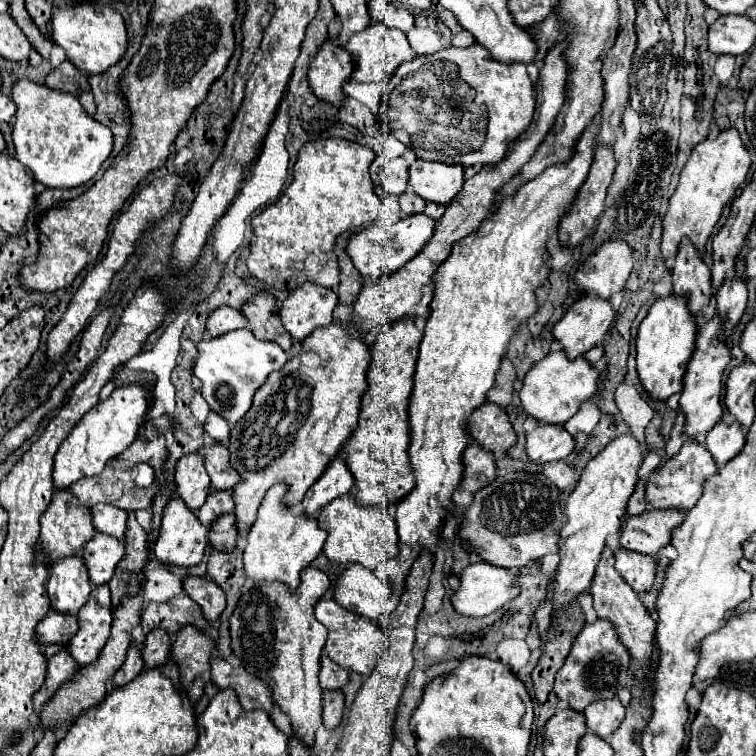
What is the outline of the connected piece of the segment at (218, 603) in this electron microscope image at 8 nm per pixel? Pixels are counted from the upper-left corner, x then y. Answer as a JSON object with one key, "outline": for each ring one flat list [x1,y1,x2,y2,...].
{"outline":[[184,576,182,586,184,586,186,594,202,606,204,618,210,624,216,624,218,616,222,614,222,610,226,606,222,588,218,584,214,584,212,580,208,580,206,576]]}

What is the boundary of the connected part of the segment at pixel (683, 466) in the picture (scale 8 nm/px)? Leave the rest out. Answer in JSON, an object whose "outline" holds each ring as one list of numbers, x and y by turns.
{"outline":[[686,440,684,446,680,448,678,456,668,458,660,468,656,468,652,472,652,476,646,482,646,500,654,506,654,508,678,508,678,510,690,510,696,500,702,496,704,492,704,482,708,476,716,474,716,462,712,460,712,454,706,450,706,446,702,446,696,440]]}

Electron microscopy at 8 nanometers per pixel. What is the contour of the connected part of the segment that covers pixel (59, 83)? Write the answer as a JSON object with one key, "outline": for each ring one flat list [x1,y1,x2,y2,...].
{"outline":[[64,62,62,66,54,68,48,76,46,76,46,86,58,92,68,92,72,96,78,98,78,102,82,104,82,108,94,116,96,114,96,104,94,104,94,96,92,90,88,88,88,78,72,64,72,62]]}

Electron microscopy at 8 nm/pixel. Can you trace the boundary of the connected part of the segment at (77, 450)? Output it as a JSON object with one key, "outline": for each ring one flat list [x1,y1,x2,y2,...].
{"outline":[[128,384,116,388,108,400,96,404,88,410,80,422,72,428,66,440,60,444,54,458,54,486,68,488,84,476,96,476,104,470,104,464,124,452,128,444,136,438,140,422,148,410,148,388,140,384]]}

